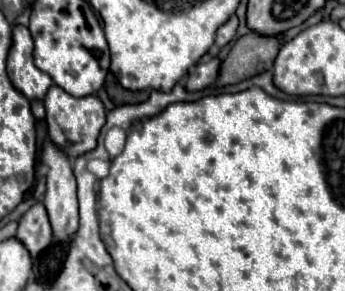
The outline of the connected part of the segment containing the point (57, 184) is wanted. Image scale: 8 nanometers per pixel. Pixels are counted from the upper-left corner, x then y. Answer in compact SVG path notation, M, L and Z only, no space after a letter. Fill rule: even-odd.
M48 144L44 148L42 158L50 168L46 176L48 190L44 196L44 208L48 210L54 238L70 242L78 226L76 178L72 174L70 158L66 158L54 144Z

